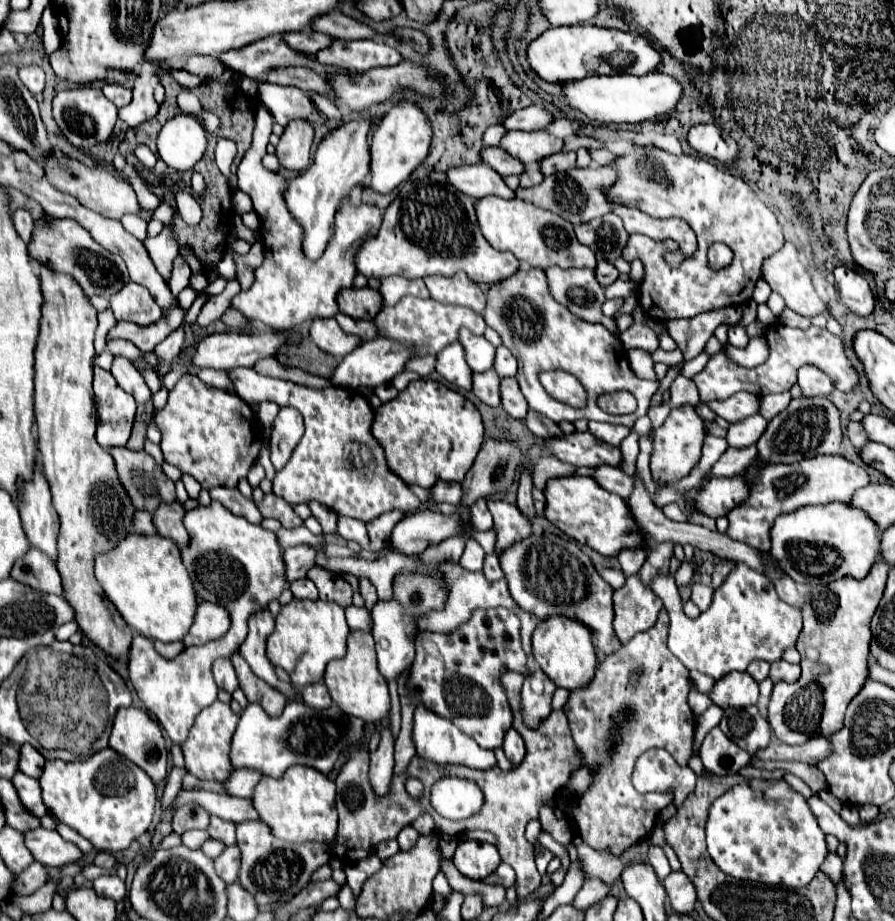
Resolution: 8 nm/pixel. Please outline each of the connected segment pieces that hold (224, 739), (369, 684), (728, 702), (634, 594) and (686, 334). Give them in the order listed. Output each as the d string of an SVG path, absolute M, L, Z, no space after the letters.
M214 701L206 707L194 721L188 739L182 743L186 769L202 781L228 781L234 769L230 769L230 741L236 731L240 715L230 709L230 705Z
M352 631L348 637L348 653L342 659L334 659L326 667L324 683L334 699L334 703L354 717L362 717L368 723L384 721L390 715L390 695L388 683L378 673L378 661L374 657L374 639L370 633Z
M728 673L726 677L722 677L720 681L716 681L714 689L708 695L712 699L712 703L716 703L718 707L748 707L748 705L756 705L758 701L758 683L746 673Z
M638 575L628 577L626 585L614 591L614 631L620 643L626 645L636 633L650 629L662 607L662 599L642 585Z
M724 307L718 311L702 313L692 319L668 321L666 327L668 327L668 335L676 341L678 349L682 351L684 361L690 361L704 351L706 341L710 339L710 335L714 333L714 329L720 323L736 325L740 321L740 317L742 317L740 307Z

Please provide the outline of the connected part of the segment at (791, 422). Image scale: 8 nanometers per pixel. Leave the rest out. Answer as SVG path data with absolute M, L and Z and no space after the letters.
M800 397L792 399L788 409L768 423L768 429L758 441L758 459L762 463L794 463L804 457L816 457L816 453L832 455L840 451L842 439L842 417L836 405L828 397Z

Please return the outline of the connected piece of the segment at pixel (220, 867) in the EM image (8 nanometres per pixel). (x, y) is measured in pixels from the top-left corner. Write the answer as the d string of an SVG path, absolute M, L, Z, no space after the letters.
M238 845L226 847L224 853L214 859L216 873L226 881L226 883L236 883L238 881L238 865L242 861L242 853L238 853Z

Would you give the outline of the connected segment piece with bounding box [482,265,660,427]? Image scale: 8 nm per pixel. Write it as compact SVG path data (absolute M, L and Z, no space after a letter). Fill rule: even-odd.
M522 265L518 273L508 277L506 281L500 281L490 287L486 309L482 313L488 327L500 333L504 345L514 353L518 359L518 381L522 387L522 393L530 405L532 411L552 419L554 423L560 421L576 421L576 419L588 419L588 421L606 421L606 423L620 423L626 427L632 427L634 421L642 415L646 415L646 409L650 407L652 395L658 391L660 381L644 381L634 375L634 371L628 365L628 357L624 351L622 341L610 333L600 323L586 323L564 305L558 305L554 297L550 297L550 287L544 275L544 269ZM542 371L568 371L584 385L588 393L588 405L584 409L570 409L570 405L562 405L560 401L554 401L542 389L542 383L538 381L538 373ZM610 391L630 391L636 401L638 409L632 415L610 415L600 411L596 405L596 397Z

